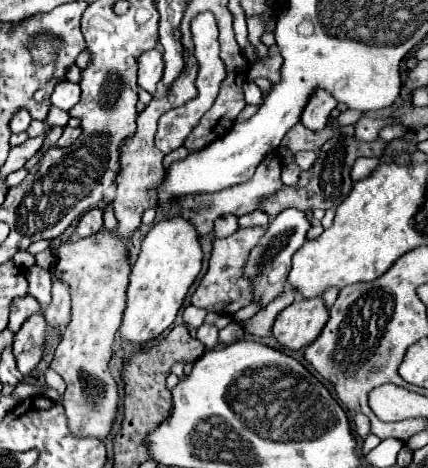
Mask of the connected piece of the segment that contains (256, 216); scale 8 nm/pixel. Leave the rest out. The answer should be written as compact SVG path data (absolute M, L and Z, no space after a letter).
M253 210L253 212L243 214L239 218L241 228L249 228L249 226L263 226L265 228L267 224L269 224L269 216L265 212L261 212L261 210Z

